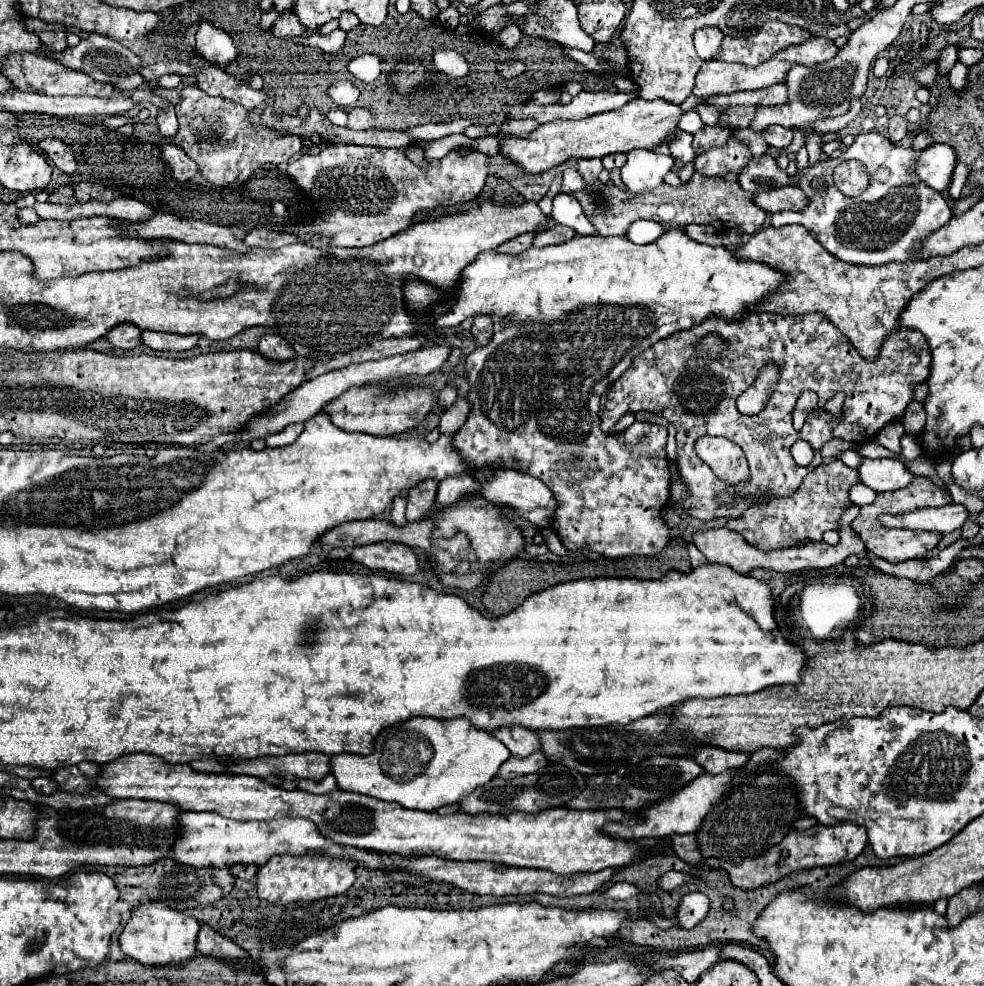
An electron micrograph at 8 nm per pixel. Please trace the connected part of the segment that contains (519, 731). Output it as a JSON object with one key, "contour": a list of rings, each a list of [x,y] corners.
{"contour":[[[504,725],[492,731],[492,735],[502,741],[512,755],[516,757],[526,757],[532,751],[540,749],[538,739],[534,737],[534,733],[528,727],[518,727],[518,725]]]}

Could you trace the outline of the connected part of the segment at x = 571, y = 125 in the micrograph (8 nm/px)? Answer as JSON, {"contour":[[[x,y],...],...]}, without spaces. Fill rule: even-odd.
{"contour":[[[638,97],[616,111],[590,115],[578,121],[556,119],[544,123],[530,135],[516,139],[516,143],[510,143],[510,135],[498,135],[498,143],[500,153],[516,163],[524,173],[540,175],[556,165],[562,165],[568,159],[592,159],[610,153],[628,153],[632,149],[654,149],[658,143],[666,141],[672,133],[678,131],[676,121],[680,115],[680,105],[664,103],[664,99],[646,101]]]}

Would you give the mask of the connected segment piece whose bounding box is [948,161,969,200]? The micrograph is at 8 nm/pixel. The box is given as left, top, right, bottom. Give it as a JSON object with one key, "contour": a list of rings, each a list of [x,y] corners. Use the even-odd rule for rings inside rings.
{"contour":[[[959,161],[953,173],[953,179],[948,187],[949,196],[954,200],[958,200],[960,198],[962,188],[964,187],[968,175],[968,168],[964,163]]]}

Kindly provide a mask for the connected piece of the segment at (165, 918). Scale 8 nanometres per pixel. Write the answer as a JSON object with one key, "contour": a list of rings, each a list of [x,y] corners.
{"contour":[[[142,901],[134,911],[130,921],[126,923],[124,931],[120,933],[120,949],[148,965],[170,965],[170,963],[182,963],[196,955],[196,935],[200,931],[200,923],[176,909],[170,909],[162,901]]]}

